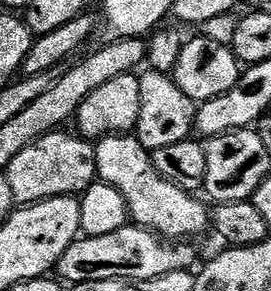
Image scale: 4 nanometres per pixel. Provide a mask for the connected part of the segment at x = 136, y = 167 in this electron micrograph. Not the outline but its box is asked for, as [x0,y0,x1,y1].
[95,135,209,239]

